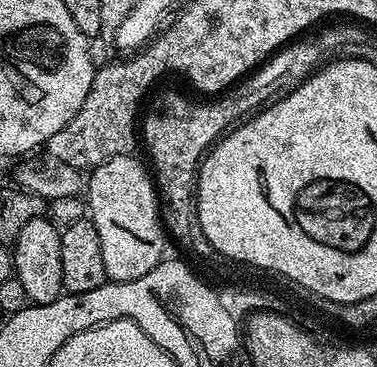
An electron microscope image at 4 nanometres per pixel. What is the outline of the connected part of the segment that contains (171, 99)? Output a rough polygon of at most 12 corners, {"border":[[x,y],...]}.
{"border":[[167,91],[141,123],[166,234],[212,254],[199,165],[243,119]]}

